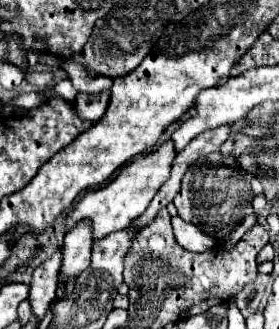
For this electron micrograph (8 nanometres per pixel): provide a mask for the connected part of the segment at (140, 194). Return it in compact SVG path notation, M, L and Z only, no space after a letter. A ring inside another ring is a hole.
M167 140L165 144L155 148L153 152L127 162L121 168L121 172L107 186L91 190L79 200L79 204L67 216L65 230L71 230L83 218L93 220L93 238L95 240L103 238L103 236L107 236L111 232L127 228L131 224L131 220L135 220L135 216L141 216L145 212L145 208L153 200L155 192L159 190L159 184L163 184L163 180L167 180L175 156L177 156L175 144L171 144L171 140Z

